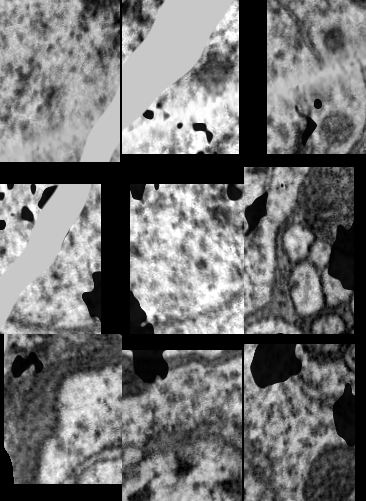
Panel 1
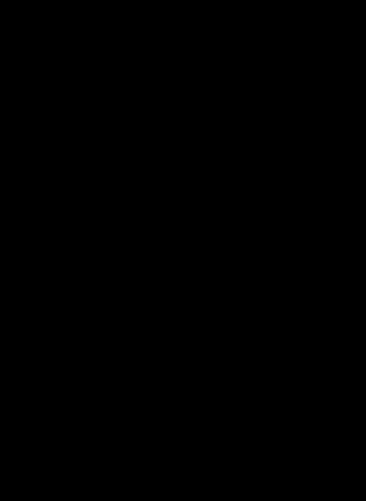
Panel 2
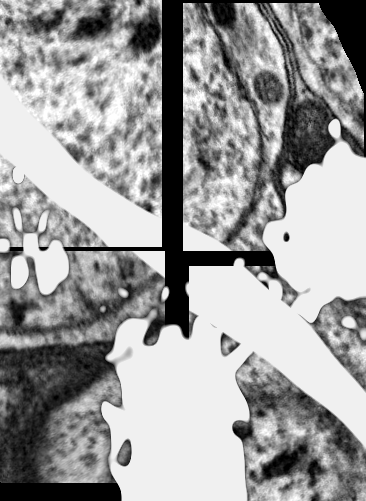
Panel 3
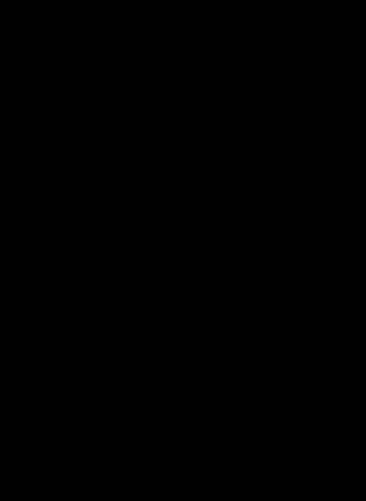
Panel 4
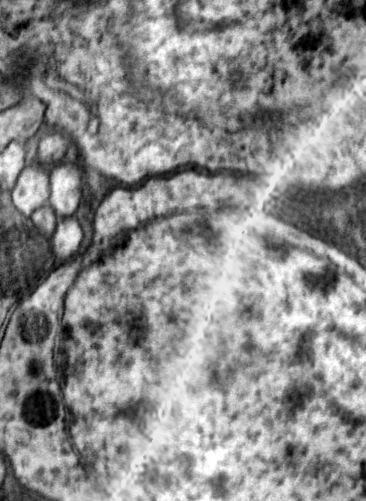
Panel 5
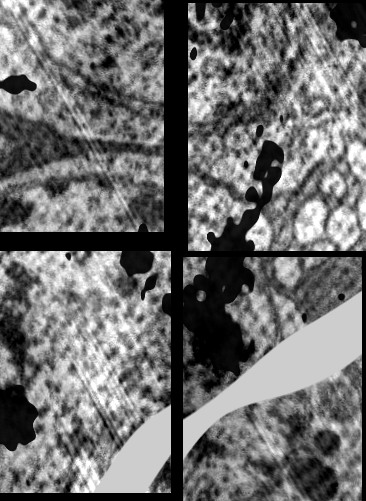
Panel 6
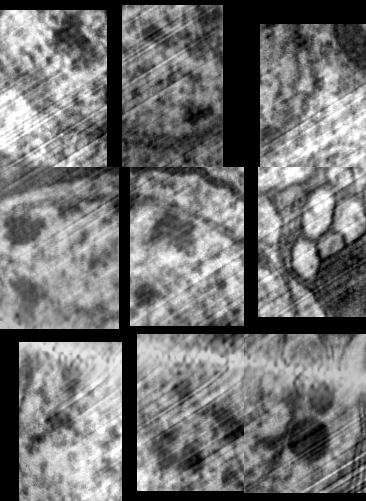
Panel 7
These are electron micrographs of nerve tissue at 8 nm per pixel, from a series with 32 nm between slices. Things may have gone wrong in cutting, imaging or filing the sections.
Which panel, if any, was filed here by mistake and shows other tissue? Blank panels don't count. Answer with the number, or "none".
none

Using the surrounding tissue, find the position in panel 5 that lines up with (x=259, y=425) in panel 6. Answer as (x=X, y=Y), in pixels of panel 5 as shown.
(x=89, y=378)

